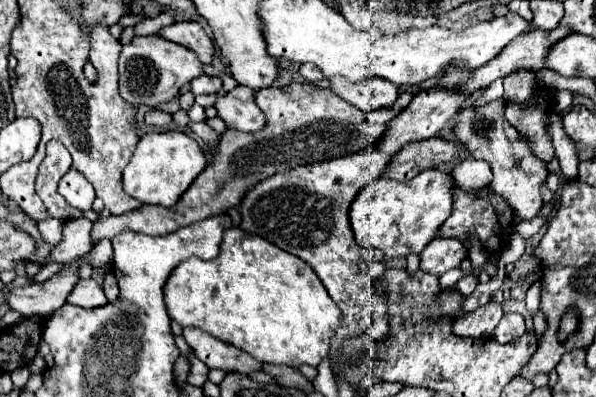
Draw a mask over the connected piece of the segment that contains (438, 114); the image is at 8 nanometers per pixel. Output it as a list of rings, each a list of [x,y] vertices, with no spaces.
[[[557,26],[555,30],[529,30],[527,34],[521,34],[519,38],[509,42],[499,58],[493,58],[491,62],[473,70],[473,76],[467,78],[467,82],[463,82],[459,90],[443,90],[443,86],[435,86],[431,90],[417,92],[411,104],[389,122],[383,140],[373,150],[333,158],[327,162],[297,166],[289,172],[275,174],[259,182],[259,186],[245,194],[241,202],[241,230],[263,236],[285,252],[291,252],[305,260],[321,278],[333,302],[341,308],[343,322],[331,344],[333,358],[339,354],[341,340],[365,332],[373,319],[373,312],[369,308],[371,278],[367,274],[369,262],[373,260],[373,250],[365,250],[363,246],[355,244],[349,226],[349,206],[359,190],[377,180],[387,168],[391,156],[397,154],[405,144],[431,138],[441,128],[445,128],[449,120],[455,118],[455,114],[461,110],[461,104],[475,92],[485,90],[491,82],[495,82],[497,78],[505,78],[513,70],[543,70],[543,62],[547,62],[547,46],[553,46],[555,42],[559,42],[559,38],[565,38],[573,32],[575,30],[567,30],[565,26]]]

